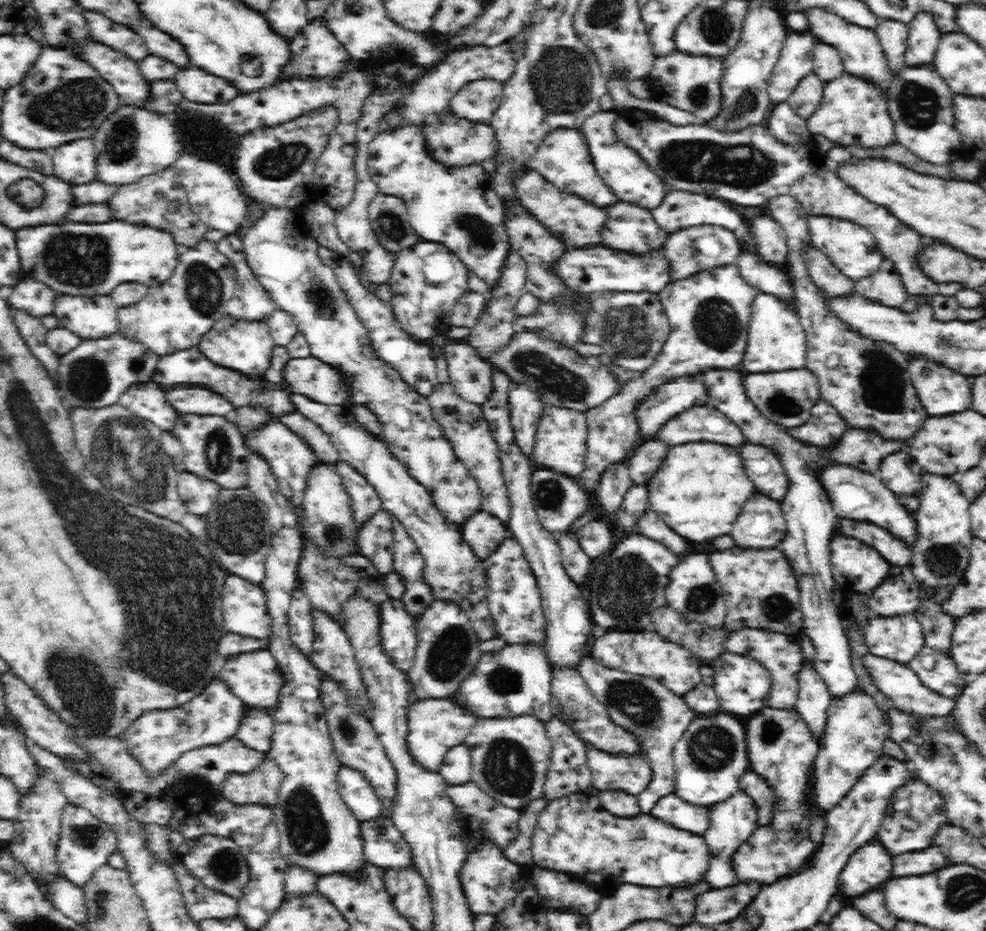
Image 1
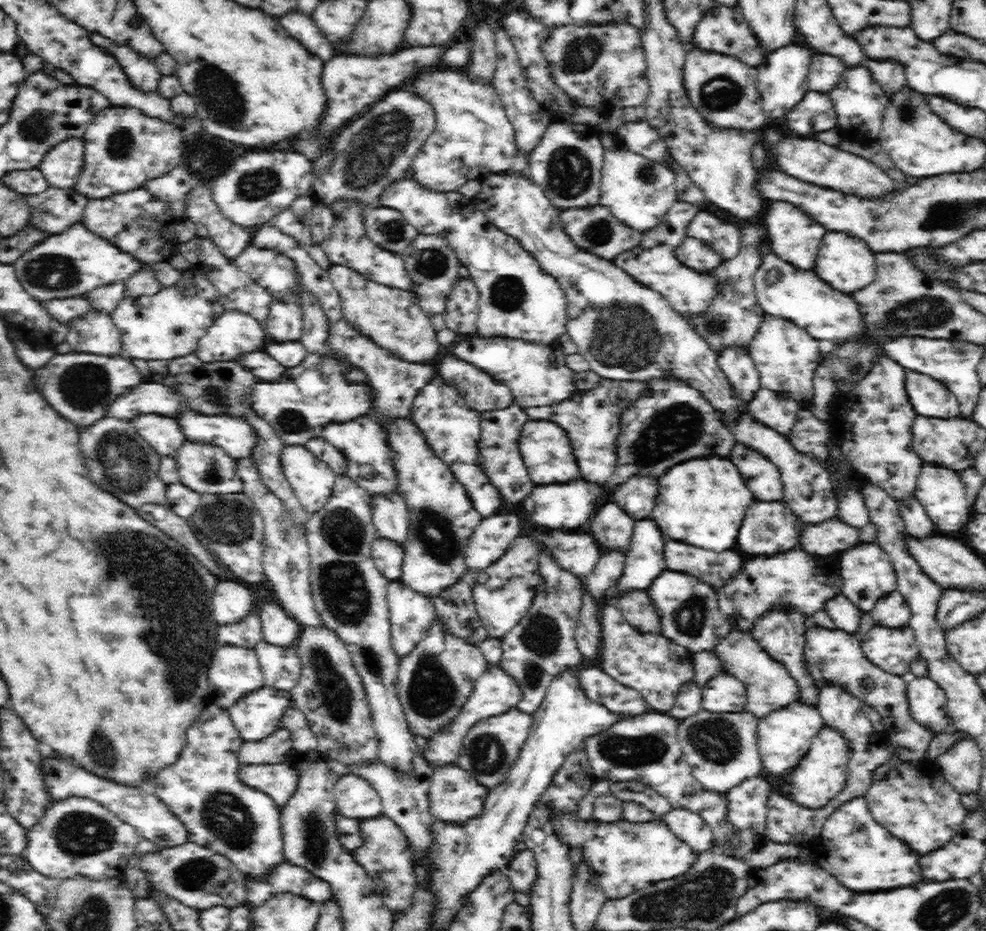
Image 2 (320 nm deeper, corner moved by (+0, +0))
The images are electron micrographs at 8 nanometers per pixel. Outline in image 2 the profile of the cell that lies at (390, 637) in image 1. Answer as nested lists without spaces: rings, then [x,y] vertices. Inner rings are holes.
[[[399,580],[389,582],[387,604],[393,650],[399,657],[411,654],[437,616],[434,606],[429,597],[405,587]]]

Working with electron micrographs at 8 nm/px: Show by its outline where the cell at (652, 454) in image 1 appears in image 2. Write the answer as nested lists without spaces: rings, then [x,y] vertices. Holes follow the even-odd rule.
[[[632,475],[624,484],[619,484],[612,496],[632,518],[648,518],[658,494],[658,482],[650,476]]]

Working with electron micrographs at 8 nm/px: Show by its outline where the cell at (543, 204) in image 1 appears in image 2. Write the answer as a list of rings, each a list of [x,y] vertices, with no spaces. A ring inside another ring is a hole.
[[[450,69],[428,74],[422,72],[412,88],[416,94],[431,102],[436,114],[434,131],[426,138],[410,166],[412,176],[418,179],[420,184],[436,191],[457,191],[468,180],[481,180],[492,174],[516,174],[527,177],[531,154],[516,143],[515,126],[509,120],[492,84],[474,82],[459,69]]]

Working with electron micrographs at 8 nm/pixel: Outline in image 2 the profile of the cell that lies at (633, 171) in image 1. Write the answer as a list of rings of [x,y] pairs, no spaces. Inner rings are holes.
[[[605,142],[600,205],[607,206],[622,223],[639,232],[652,230],[677,200],[675,174],[666,165],[632,152],[624,142]]]

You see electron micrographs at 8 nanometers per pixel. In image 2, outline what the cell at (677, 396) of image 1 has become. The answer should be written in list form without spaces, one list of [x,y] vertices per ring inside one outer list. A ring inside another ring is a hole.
[[[601,380],[597,387],[584,392],[580,391],[563,403],[551,407],[534,407],[524,409],[528,413],[528,420],[556,421],[560,427],[568,431],[572,448],[576,450],[582,478],[586,481],[604,484],[615,474],[619,459],[617,439],[623,428],[623,414],[639,398],[646,395],[648,385],[640,380],[608,381]]]

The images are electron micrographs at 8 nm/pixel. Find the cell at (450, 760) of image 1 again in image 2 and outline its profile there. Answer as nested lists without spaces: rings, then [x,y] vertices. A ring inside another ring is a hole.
[[[456,764],[435,767],[428,794],[432,815],[436,820],[463,823],[481,813],[488,791]]]

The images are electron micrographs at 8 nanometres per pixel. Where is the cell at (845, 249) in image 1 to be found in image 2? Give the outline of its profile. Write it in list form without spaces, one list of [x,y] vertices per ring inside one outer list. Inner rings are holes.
[[[826,231],[814,272],[832,287],[852,294],[855,290],[860,290],[864,285],[870,284],[875,277],[875,252],[868,246],[864,240],[856,236],[850,236],[844,232]]]

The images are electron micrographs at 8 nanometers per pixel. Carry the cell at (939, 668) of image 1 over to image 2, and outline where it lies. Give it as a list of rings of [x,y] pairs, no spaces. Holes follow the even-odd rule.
[[[929,675],[908,677],[907,695],[912,717],[922,724],[936,728],[934,734],[946,730],[951,724],[946,691]]]

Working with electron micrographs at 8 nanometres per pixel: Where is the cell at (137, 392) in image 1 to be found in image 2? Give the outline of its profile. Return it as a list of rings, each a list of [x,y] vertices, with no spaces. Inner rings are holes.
[[[139,414],[132,419],[134,428],[141,438],[150,443],[158,452],[164,455],[175,456],[185,439],[183,428],[179,420],[159,414]]]

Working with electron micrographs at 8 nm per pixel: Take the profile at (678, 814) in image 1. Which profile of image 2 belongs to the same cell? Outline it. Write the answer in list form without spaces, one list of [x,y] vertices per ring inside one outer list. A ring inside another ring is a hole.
[[[672,807],[661,816],[661,819],[695,852],[703,853],[712,849],[714,835],[710,825],[704,821],[700,813],[692,812],[687,808]]]

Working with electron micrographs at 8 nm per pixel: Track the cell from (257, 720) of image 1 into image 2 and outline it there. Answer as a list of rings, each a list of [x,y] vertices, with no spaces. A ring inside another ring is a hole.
[[[264,687],[244,696],[227,712],[242,740],[261,741],[279,730],[280,718],[290,702],[290,692]]]

